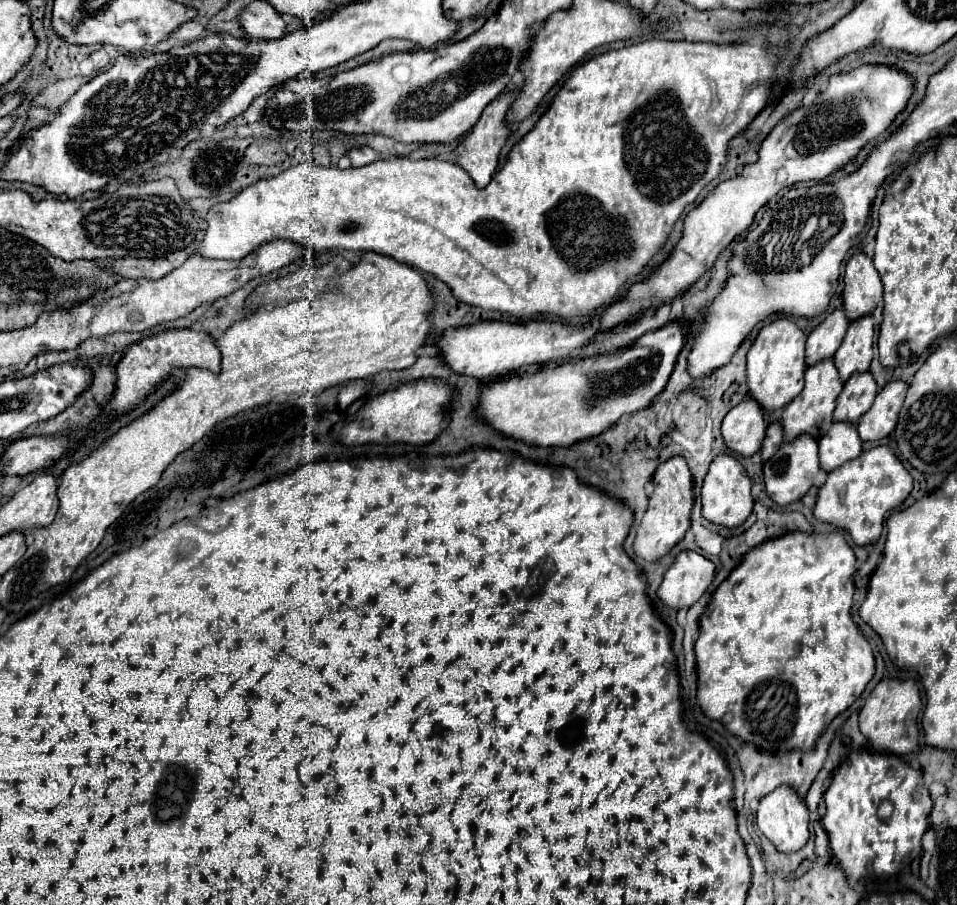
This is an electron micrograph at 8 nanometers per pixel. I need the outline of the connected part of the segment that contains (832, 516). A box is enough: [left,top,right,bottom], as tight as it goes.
[814,445,912,545]

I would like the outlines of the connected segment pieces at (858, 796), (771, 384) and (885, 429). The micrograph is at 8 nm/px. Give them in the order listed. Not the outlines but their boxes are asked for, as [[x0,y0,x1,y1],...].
[[822,751,932,883],[748,319,806,411],[858,381,908,441]]

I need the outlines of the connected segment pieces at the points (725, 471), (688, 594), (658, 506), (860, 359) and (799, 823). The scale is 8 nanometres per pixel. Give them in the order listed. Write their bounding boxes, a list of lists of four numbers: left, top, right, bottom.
[[702,453,752,527],[658,551,714,609],[634,455,694,561],[834,315,874,381],[756,785,810,853]]

